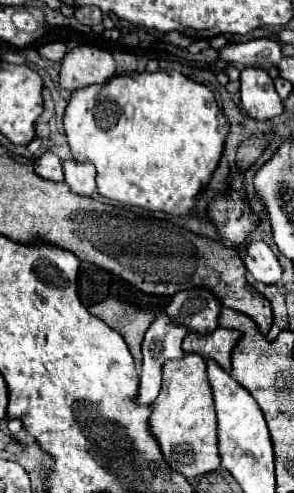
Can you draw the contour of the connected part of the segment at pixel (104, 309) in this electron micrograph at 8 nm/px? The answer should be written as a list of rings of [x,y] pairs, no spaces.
[[[106,298],[94,306],[90,306],[90,312],[104,320],[108,326],[112,326],[116,332],[122,334],[122,338],[126,340],[132,356],[136,362],[142,360],[140,354],[140,344],[144,338],[144,332],[148,330],[148,326],[152,324],[154,312],[148,310],[140,310],[134,304],[126,304],[114,298]]]

